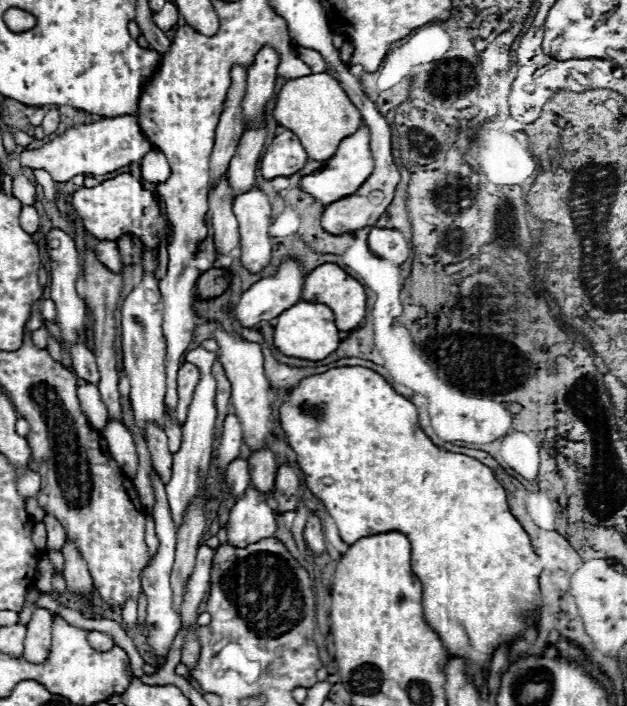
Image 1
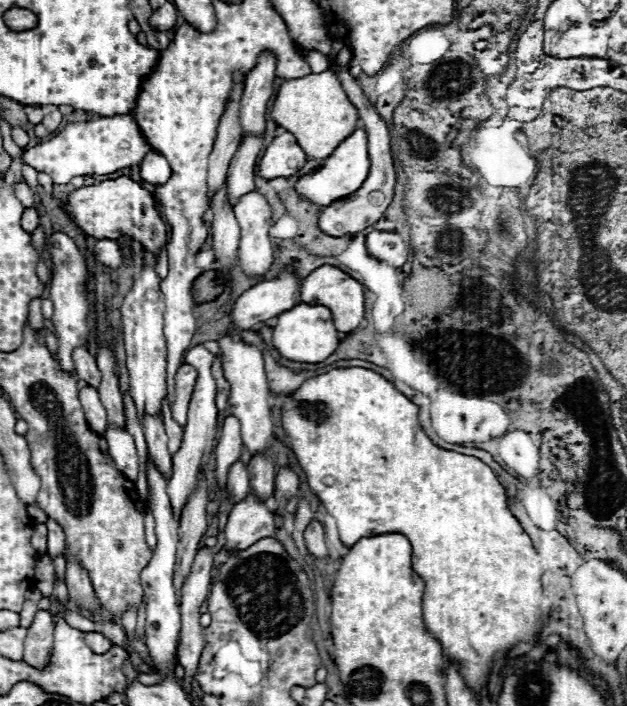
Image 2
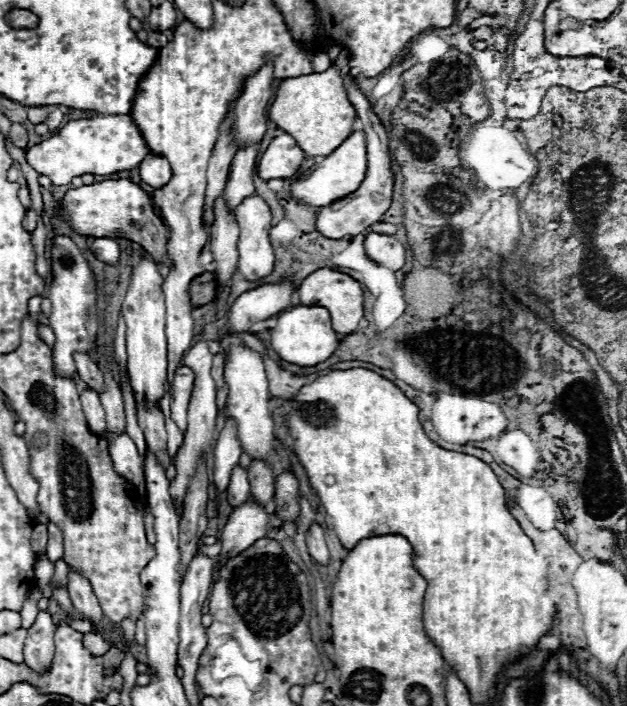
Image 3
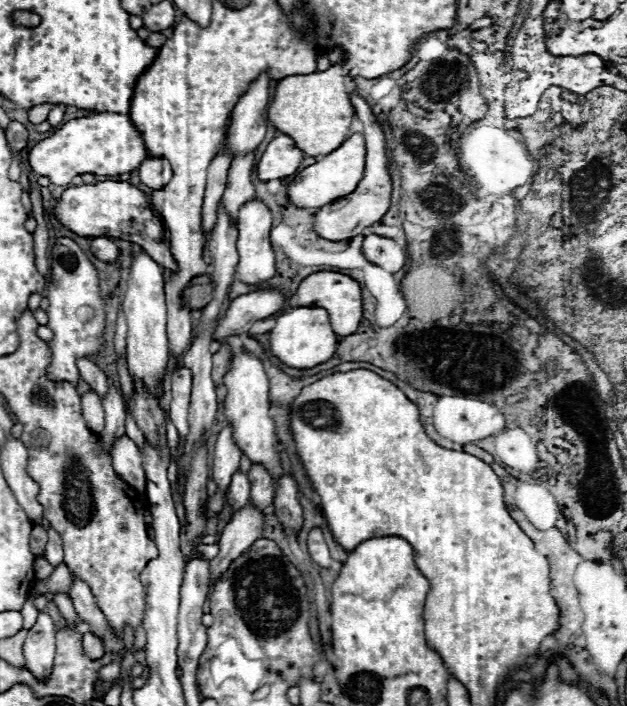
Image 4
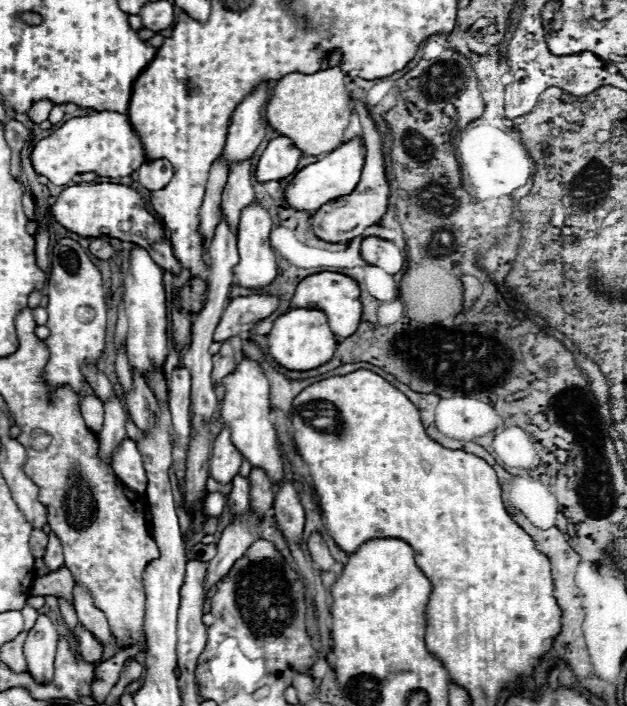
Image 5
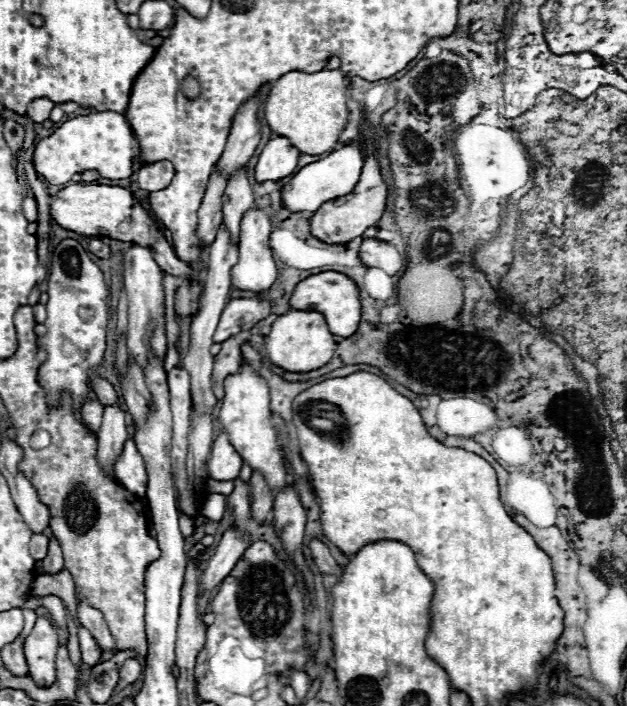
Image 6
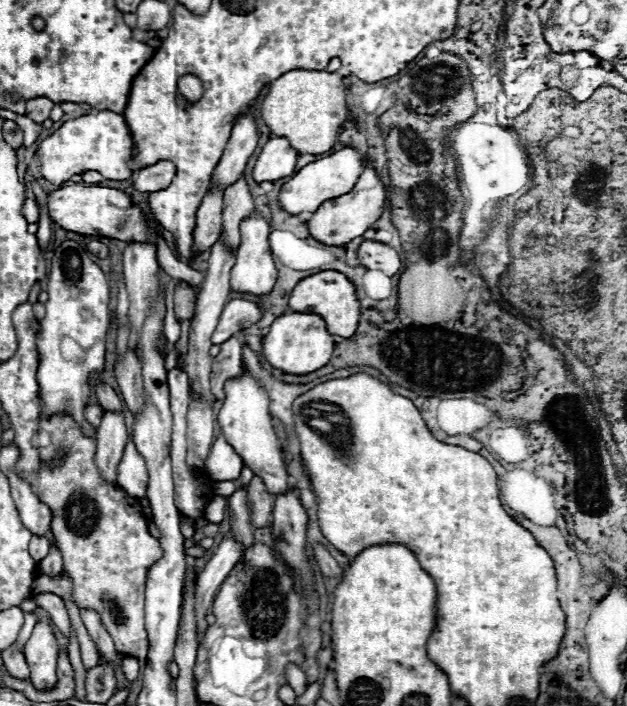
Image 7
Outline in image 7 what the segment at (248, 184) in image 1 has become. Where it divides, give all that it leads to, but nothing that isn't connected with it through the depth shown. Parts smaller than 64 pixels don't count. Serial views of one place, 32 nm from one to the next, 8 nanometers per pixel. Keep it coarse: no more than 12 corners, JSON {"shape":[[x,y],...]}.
{"shape":[[244,178],[224,190],[222,234],[230,250],[240,246],[240,222],[254,202]]}

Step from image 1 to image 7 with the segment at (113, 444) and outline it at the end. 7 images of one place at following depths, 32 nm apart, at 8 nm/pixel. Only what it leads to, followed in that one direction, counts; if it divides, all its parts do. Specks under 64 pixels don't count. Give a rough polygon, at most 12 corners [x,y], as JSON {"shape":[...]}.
{"shape":[[128,442],[118,464],[118,486],[144,498],[148,474],[142,456]]}

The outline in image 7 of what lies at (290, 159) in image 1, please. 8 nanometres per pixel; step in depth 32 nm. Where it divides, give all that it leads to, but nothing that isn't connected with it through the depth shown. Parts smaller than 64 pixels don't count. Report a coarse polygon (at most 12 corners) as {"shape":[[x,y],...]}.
{"shape":[[270,138],[252,178],[274,182],[294,174],[298,152],[286,138]]}

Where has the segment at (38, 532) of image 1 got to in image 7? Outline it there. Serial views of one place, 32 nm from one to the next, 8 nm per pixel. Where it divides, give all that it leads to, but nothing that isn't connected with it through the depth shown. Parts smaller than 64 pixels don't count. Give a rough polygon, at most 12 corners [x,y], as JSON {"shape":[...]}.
{"shape":[[32,536],[30,554],[36,562],[50,550],[48,538]]}

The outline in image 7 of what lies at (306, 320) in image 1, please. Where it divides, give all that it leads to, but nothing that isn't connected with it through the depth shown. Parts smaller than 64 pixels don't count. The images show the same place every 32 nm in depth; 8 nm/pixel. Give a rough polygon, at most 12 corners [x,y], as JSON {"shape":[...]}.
{"shape":[[318,314],[278,316],[264,360],[284,374],[328,364],[334,336]]}

